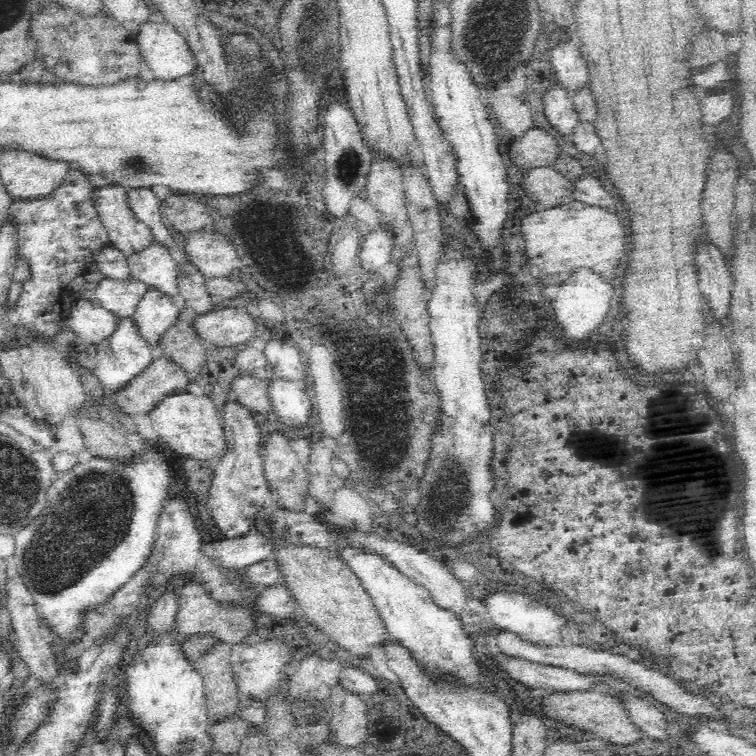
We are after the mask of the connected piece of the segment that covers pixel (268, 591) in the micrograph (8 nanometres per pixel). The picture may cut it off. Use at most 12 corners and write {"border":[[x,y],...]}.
{"border":[[286,583],[255,593],[254,608],[277,619],[295,616],[299,603]]}

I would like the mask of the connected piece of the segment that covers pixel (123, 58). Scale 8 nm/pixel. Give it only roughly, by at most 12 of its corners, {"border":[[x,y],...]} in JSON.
{"border":[[50,6],[38,58],[58,82],[102,86],[136,74],[117,22]]}

